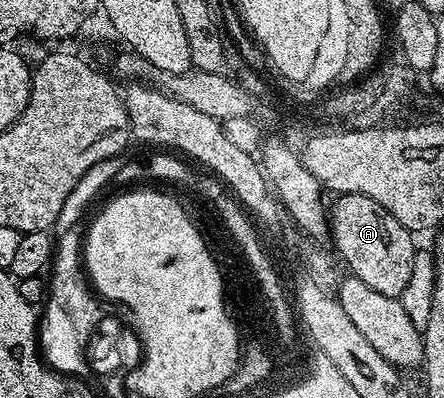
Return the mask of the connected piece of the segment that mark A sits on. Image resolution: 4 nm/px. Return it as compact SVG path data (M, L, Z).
M344 194L339 195L337 200L338 202L335 206L333 204L330 212L330 236L339 254L350 268L349 273L358 277L372 290L382 292L382 296L400 298L410 284L410 276L414 276L414 260L418 243L412 239L415 238L413 231L398 224L398 220L394 220L394 216L390 216L390 212L382 208L382 204L378 204L376 200L366 195Z

